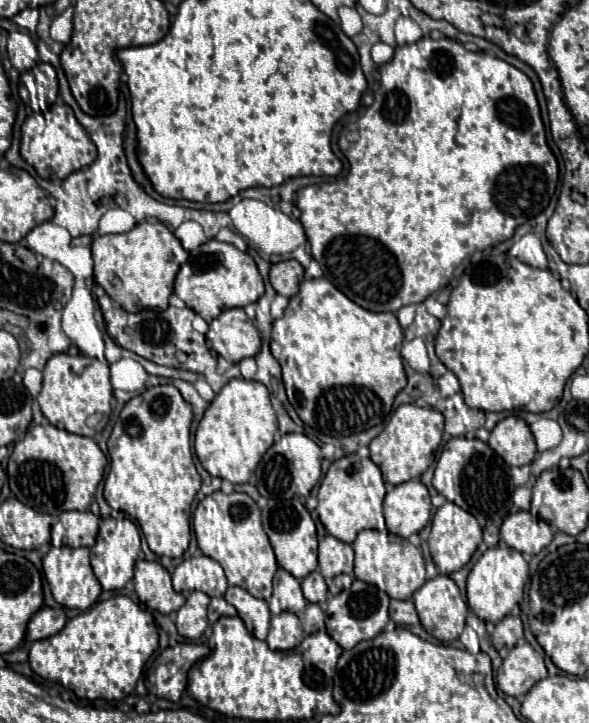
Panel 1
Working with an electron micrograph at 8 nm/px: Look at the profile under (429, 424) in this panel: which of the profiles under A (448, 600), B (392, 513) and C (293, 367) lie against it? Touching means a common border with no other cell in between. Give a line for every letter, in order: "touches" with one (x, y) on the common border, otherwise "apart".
A: apart
B: touches (404, 482)
C: touches (389, 416)

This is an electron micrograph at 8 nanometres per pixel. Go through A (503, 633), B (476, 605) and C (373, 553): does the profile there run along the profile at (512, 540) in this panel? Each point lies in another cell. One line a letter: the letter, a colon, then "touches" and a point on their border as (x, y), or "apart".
A: apart
B: touches (515, 550)
C: apart

